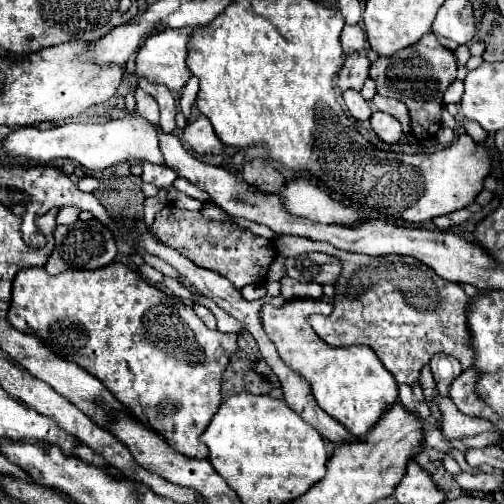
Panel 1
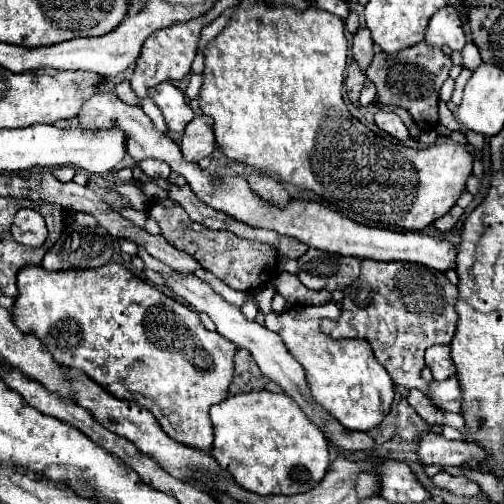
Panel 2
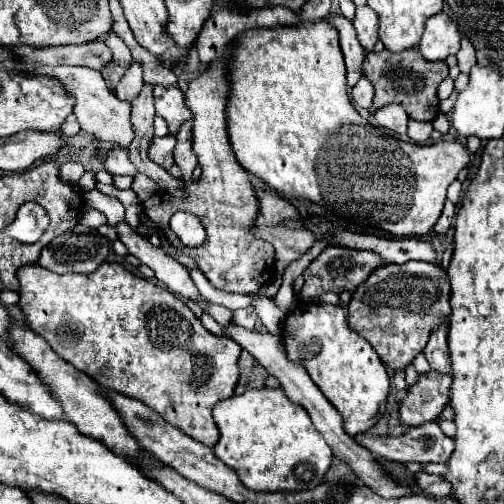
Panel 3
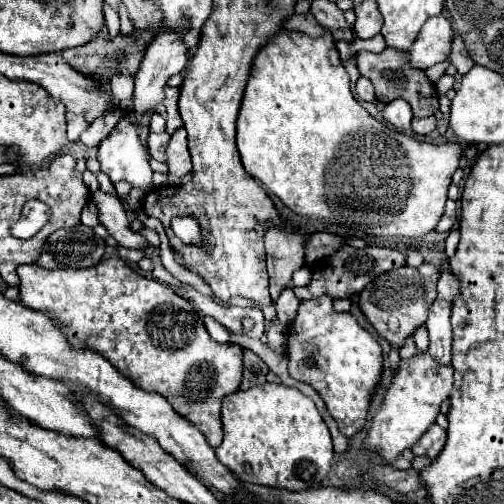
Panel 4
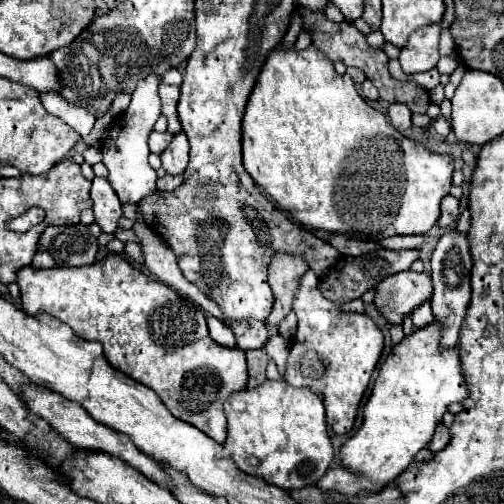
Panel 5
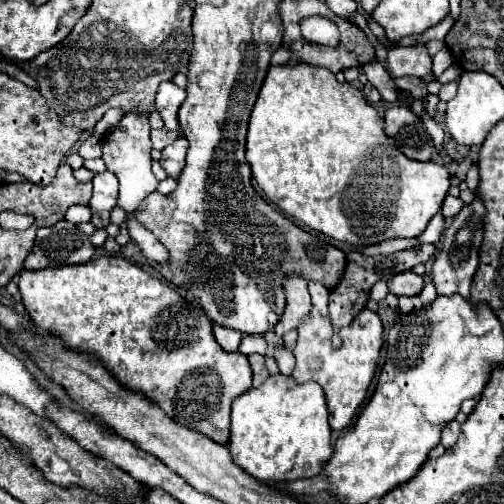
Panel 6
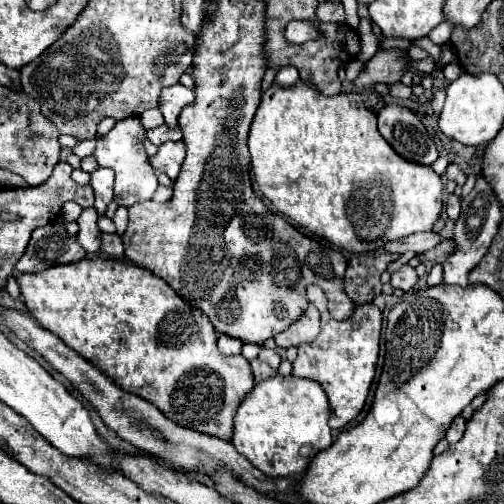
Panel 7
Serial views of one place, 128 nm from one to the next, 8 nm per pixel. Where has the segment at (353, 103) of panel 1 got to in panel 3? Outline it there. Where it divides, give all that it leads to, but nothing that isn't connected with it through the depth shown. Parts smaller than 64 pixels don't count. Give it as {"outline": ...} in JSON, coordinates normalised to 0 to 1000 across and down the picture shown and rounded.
{"outline":[[[655,32],[651,36],[663,56],[675,63],[675,91],[683,103],[683,119],[687,119],[687,135],[690,135],[690,171],[706,171],[706,163],[718,155],[718,123],[722,123],[722,95],[714,91],[714,83],[706,79],[706,63],[702,52],[690,36],[683,32]]]}

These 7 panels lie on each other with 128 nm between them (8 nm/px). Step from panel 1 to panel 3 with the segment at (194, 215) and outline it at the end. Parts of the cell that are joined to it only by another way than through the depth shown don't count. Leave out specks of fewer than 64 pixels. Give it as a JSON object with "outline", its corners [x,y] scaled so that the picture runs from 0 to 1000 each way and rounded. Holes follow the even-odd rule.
{"outline":[[[448,99],[444,115],[421,127],[409,143],[397,143],[373,171],[369,206],[385,226],[385,302],[393,310],[393,325],[401,329],[401,353],[393,361],[369,363],[373,397],[349,397],[329,381],[313,377],[286,401],[290,429],[310,440],[317,452],[329,452],[333,476],[345,488],[357,488],[373,508],[385,512],[401,544],[417,556],[417,563],[433,575],[472,579],[472,583],[504,583],[524,563],[536,560],[544,536],[544,492],[524,484],[500,468],[492,456],[506,444],[514,409],[504,373],[492,361],[492,341],[468,321],[464,302],[448,266],[448,194],[452,194],[452,159],[448,159],[448,119],[456,99]],[[349,421],[381,421],[409,456],[409,480],[393,492],[369,492],[353,468],[333,452],[333,437]]]}

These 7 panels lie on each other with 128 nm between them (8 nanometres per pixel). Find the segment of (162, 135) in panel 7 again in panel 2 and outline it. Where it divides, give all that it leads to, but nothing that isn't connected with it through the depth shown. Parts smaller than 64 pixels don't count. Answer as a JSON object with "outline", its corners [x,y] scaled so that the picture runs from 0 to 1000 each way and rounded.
{"outline":[[[282,317],[278,321],[278,337],[282,345],[290,345],[294,353],[333,353],[337,349],[337,333],[333,325],[317,321],[317,317]]]}

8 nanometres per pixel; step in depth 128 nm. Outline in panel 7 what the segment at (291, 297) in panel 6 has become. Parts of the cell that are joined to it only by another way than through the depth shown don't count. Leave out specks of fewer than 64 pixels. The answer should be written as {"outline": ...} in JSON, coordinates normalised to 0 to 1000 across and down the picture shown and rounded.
{"outline":[[[611,603],[603,623],[571,655],[548,663],[544,675],[552,687],[575,690],[575,687],[591,687],[595,679],[627,671],[631,659],[635,659],[635,619],[619,603]]]}

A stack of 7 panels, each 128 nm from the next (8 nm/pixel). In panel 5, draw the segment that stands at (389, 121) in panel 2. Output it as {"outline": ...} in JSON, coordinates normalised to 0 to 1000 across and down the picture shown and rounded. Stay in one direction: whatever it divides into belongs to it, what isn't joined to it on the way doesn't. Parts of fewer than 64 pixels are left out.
{"outline":[[[778,206],[778,210],[770,214],[770,238],[774,238],[774,246],[778,246],[786,258],[794,258],[794,262],[806,262],[806,258],[817,254],[813,234],[817,234],[817,222],[813,222],[810,210],[802,210],[802,206]]]}

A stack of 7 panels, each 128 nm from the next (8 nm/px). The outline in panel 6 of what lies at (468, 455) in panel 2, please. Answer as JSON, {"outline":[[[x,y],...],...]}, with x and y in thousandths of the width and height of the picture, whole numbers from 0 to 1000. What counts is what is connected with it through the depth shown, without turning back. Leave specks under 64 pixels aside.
{"outline":[[[897,833],[897,837],[889,837],[885,845],[881,845],[881,853],[877,853],[877,873],[873,873],[873,881],[881,885],[881,889],[893,889],[897,881],[905,881],[905,873],[909,873],[909,861],[913,857],[913,841],[905,837],[905,833]]]}

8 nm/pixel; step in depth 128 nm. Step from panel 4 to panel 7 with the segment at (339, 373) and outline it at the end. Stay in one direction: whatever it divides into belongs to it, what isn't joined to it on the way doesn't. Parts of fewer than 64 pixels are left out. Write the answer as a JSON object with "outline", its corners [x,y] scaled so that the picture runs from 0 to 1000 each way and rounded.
{"outline":[[[615,563],[607,571],[607,587],[635,615],[639,643],[635,643],[635,663],[619,679],[603,679],[591,687],[591,710],[583,714],[579,742],[639,762],[659,810],[655,849],[683,849],[718,813],[734,762],[746,742],[758,619],[742,603],[722,603],[710,607],[694,631],[671,639],[655,627],[647,611],[647,583],[639,579],[635,567]]]}

